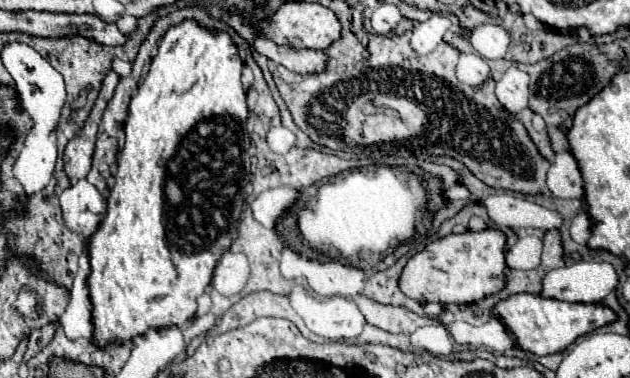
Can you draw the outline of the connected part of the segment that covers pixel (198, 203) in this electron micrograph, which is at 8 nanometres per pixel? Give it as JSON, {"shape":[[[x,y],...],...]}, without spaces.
{"shape":[[[183,20],[177,26],[171,26],[167,34],[161,38],[157,54],[151,62],[149,74],[143,84],[137,88],[131,104],[129,116],[125,120],[125,146],[119,154],[119,168],[115,172],[115,182],[109,190],[107,198],[107,214],[97,232],[91,236],[89,242],[89,258],[91,258],[91,274],[89,274],[89,290],[91,290],[91,304],[93,304],[93,324],[95,324],[95,340],[99,346],[109,342],[129,340],[133,336],[145,334],[149,328],[163,328],[163,326],[183,326],[189,318],[197,312],[197,298],[205,292],[211,282],[213,268],[217,260],[229,250],[229,240],[241,220],[243,204],[245,204],[245,184],[251,178],[251,134],[249,134],[249,108],[247,96],[241,82],[243,60],[227,32],[215,32],[203,28],[197,20]]]}

